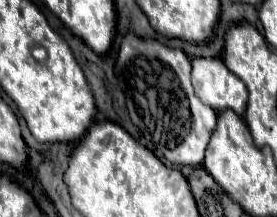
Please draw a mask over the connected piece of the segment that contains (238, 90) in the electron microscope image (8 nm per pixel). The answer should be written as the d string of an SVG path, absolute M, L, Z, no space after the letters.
M194 58L192 84L196 96L216 112L234 110L238 116L246 110L246 86L234 76L220 58Z

